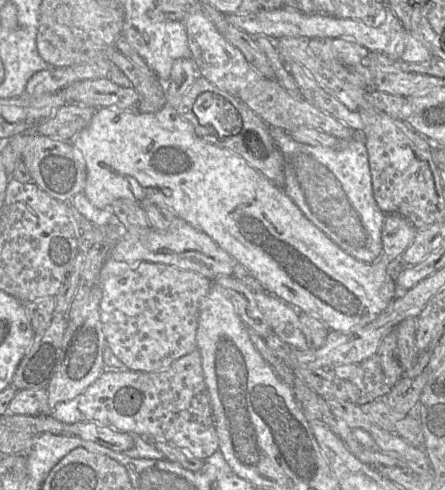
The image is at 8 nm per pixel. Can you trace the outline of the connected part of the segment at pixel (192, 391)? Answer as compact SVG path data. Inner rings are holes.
M198 349L158 372L105 371L77 397L78 409L88 422L131 436L167 441L200 460L219 450L209 394Z

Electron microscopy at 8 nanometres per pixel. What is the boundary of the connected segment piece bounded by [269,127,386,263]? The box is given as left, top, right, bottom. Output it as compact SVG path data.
M270 127L269 132L283 156L282 190L306 218L354 259L364 263L374 263L381 259L381 234L386 215L373 197L364 134L340 141L336 148L330 149L299 143L280 128Z

